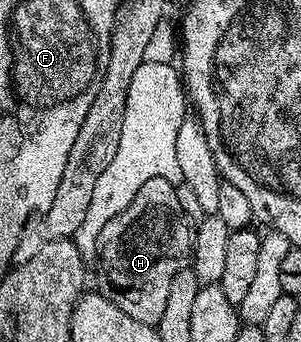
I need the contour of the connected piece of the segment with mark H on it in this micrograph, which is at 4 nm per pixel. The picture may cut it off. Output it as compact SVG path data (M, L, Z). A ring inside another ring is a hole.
M148 178L140 190L136 190L136 198L104 226L98 235L98 255L96 265L98 264L98 284L97 291L101 292L104 298L108 298L128 318L136 318L136 322L153 324L155 326L160 322L164 314L164 306L168 302L168 290L172 290L172 278L181 268L187 267L194 250L194 229L195 225L184 214L184 209L180 206L180 198L176 198L175 181L168 178Z

